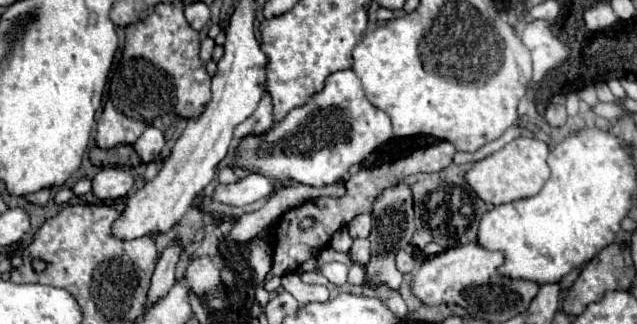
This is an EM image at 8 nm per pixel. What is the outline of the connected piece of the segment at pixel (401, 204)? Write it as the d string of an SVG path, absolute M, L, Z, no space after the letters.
M398 183L394 187L384 189L384 193L380 193L380 197L376 197L374 201L374 209L372 209L372 231L368 235L370 239L370 261L366 263L364 271L366 271L366 279L368 285L372 289L378 289L380 285L388 285L390 289L398 291L400 283L402 283L402 273L396 269L394 257L396 253L406 247L414 235L414 201L412 201L412 191L406 183Z

